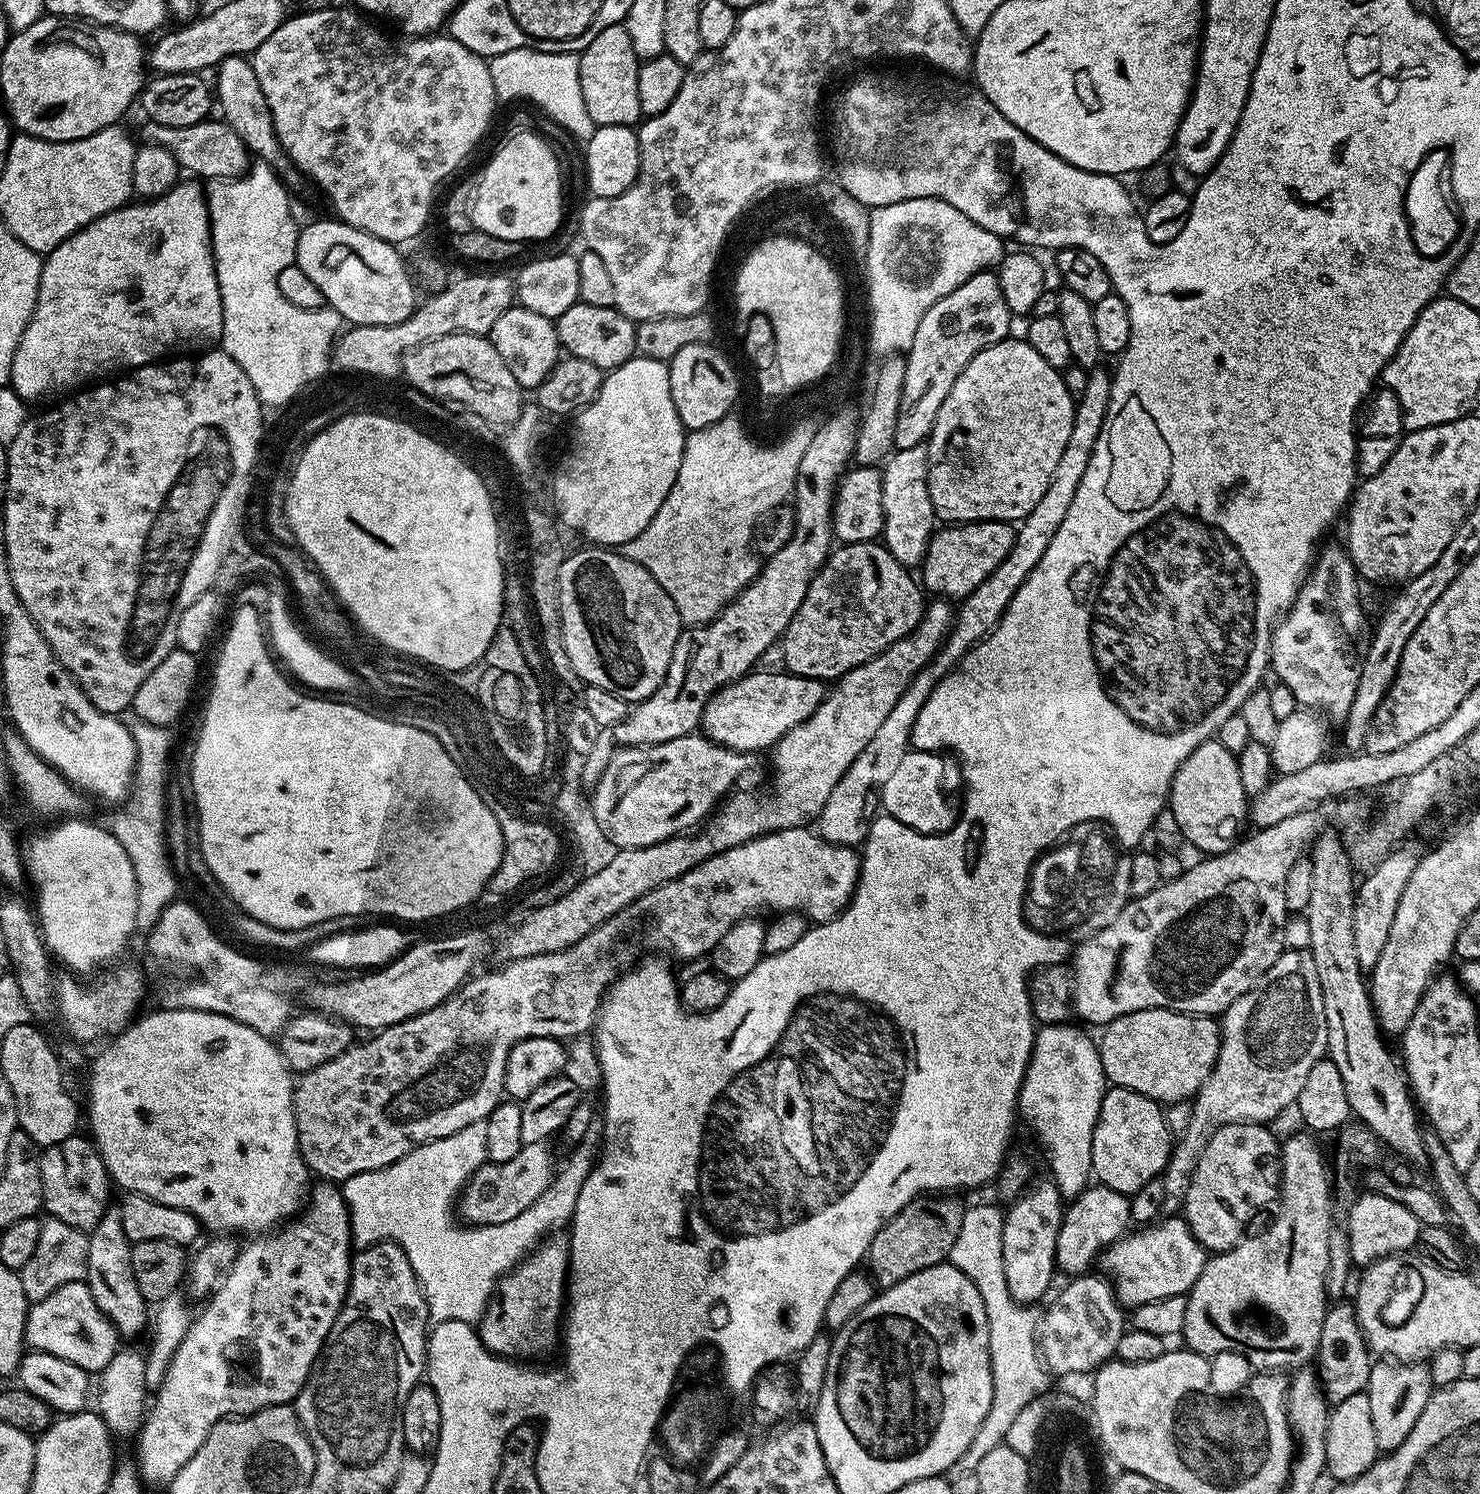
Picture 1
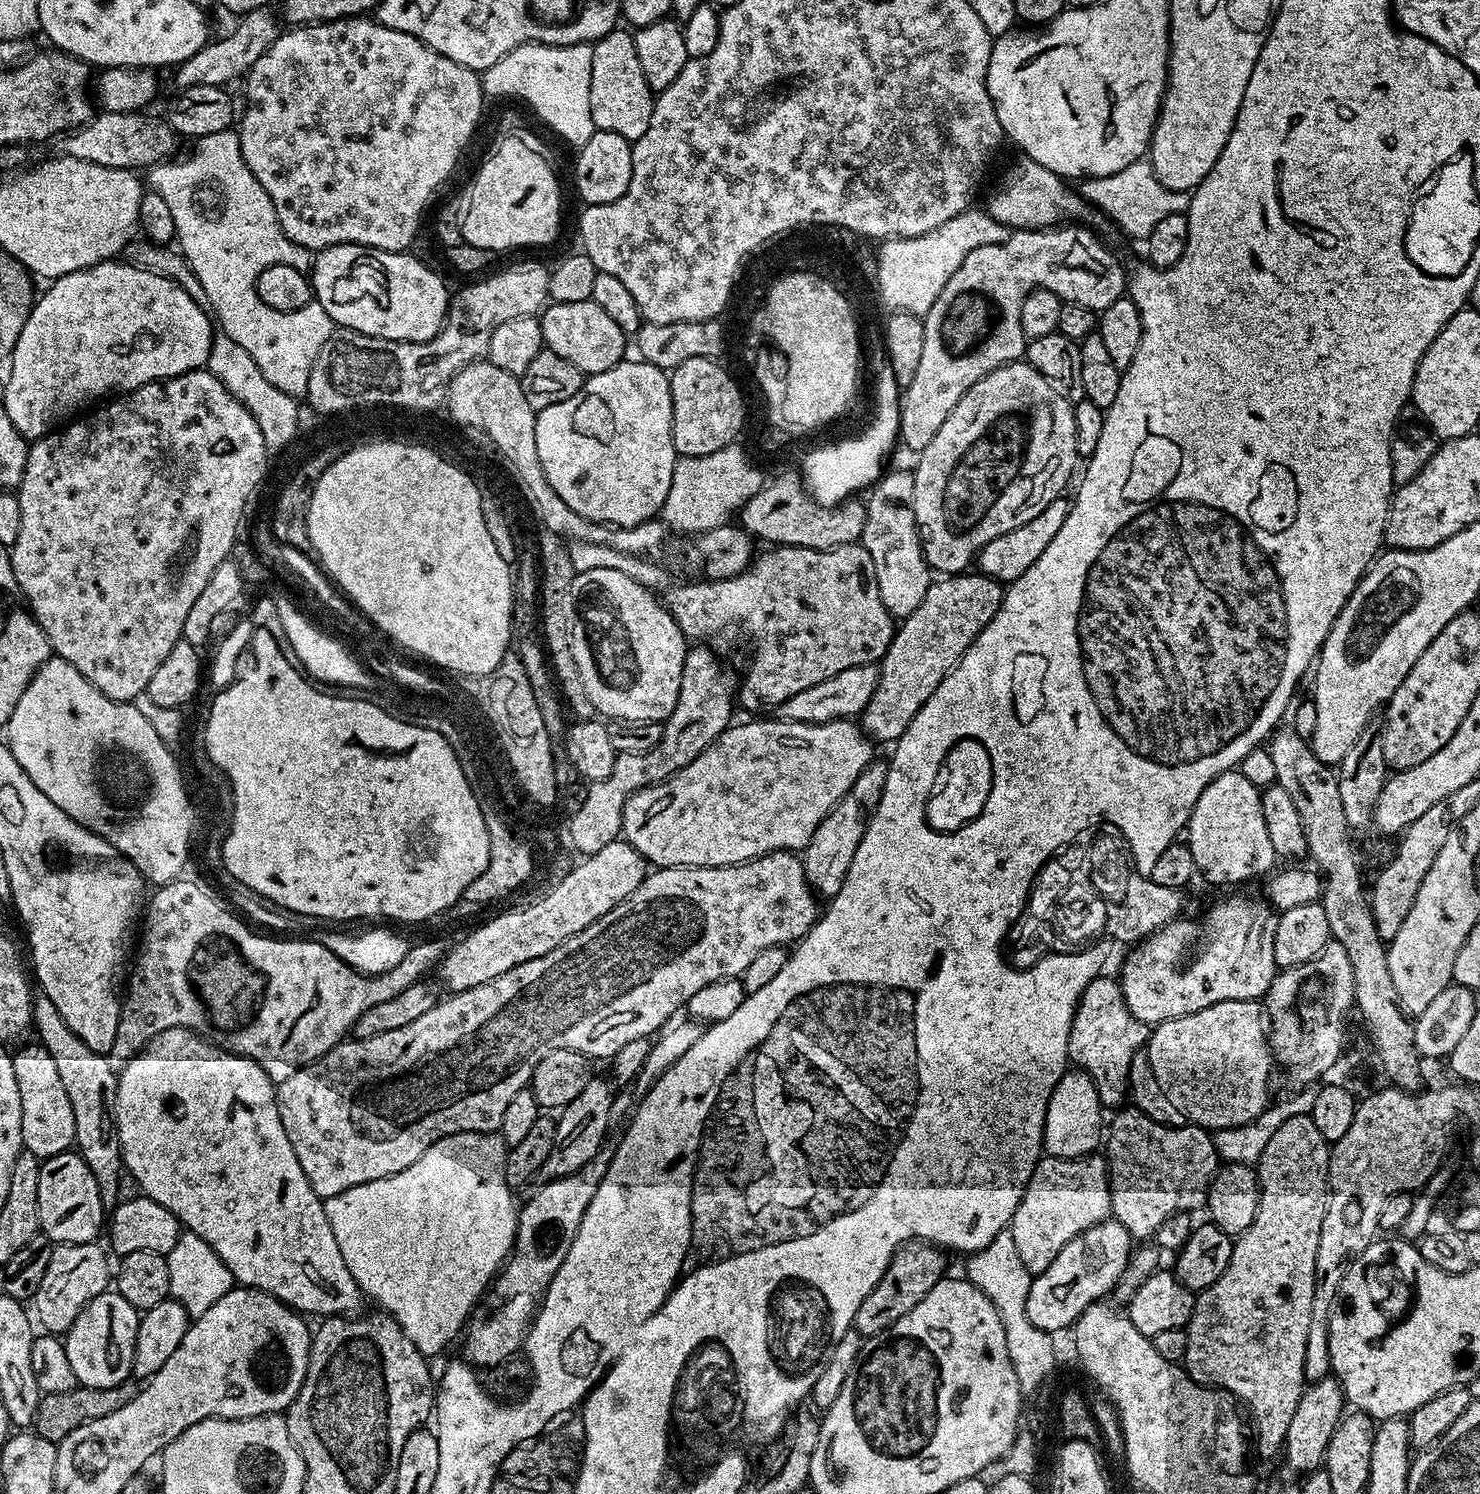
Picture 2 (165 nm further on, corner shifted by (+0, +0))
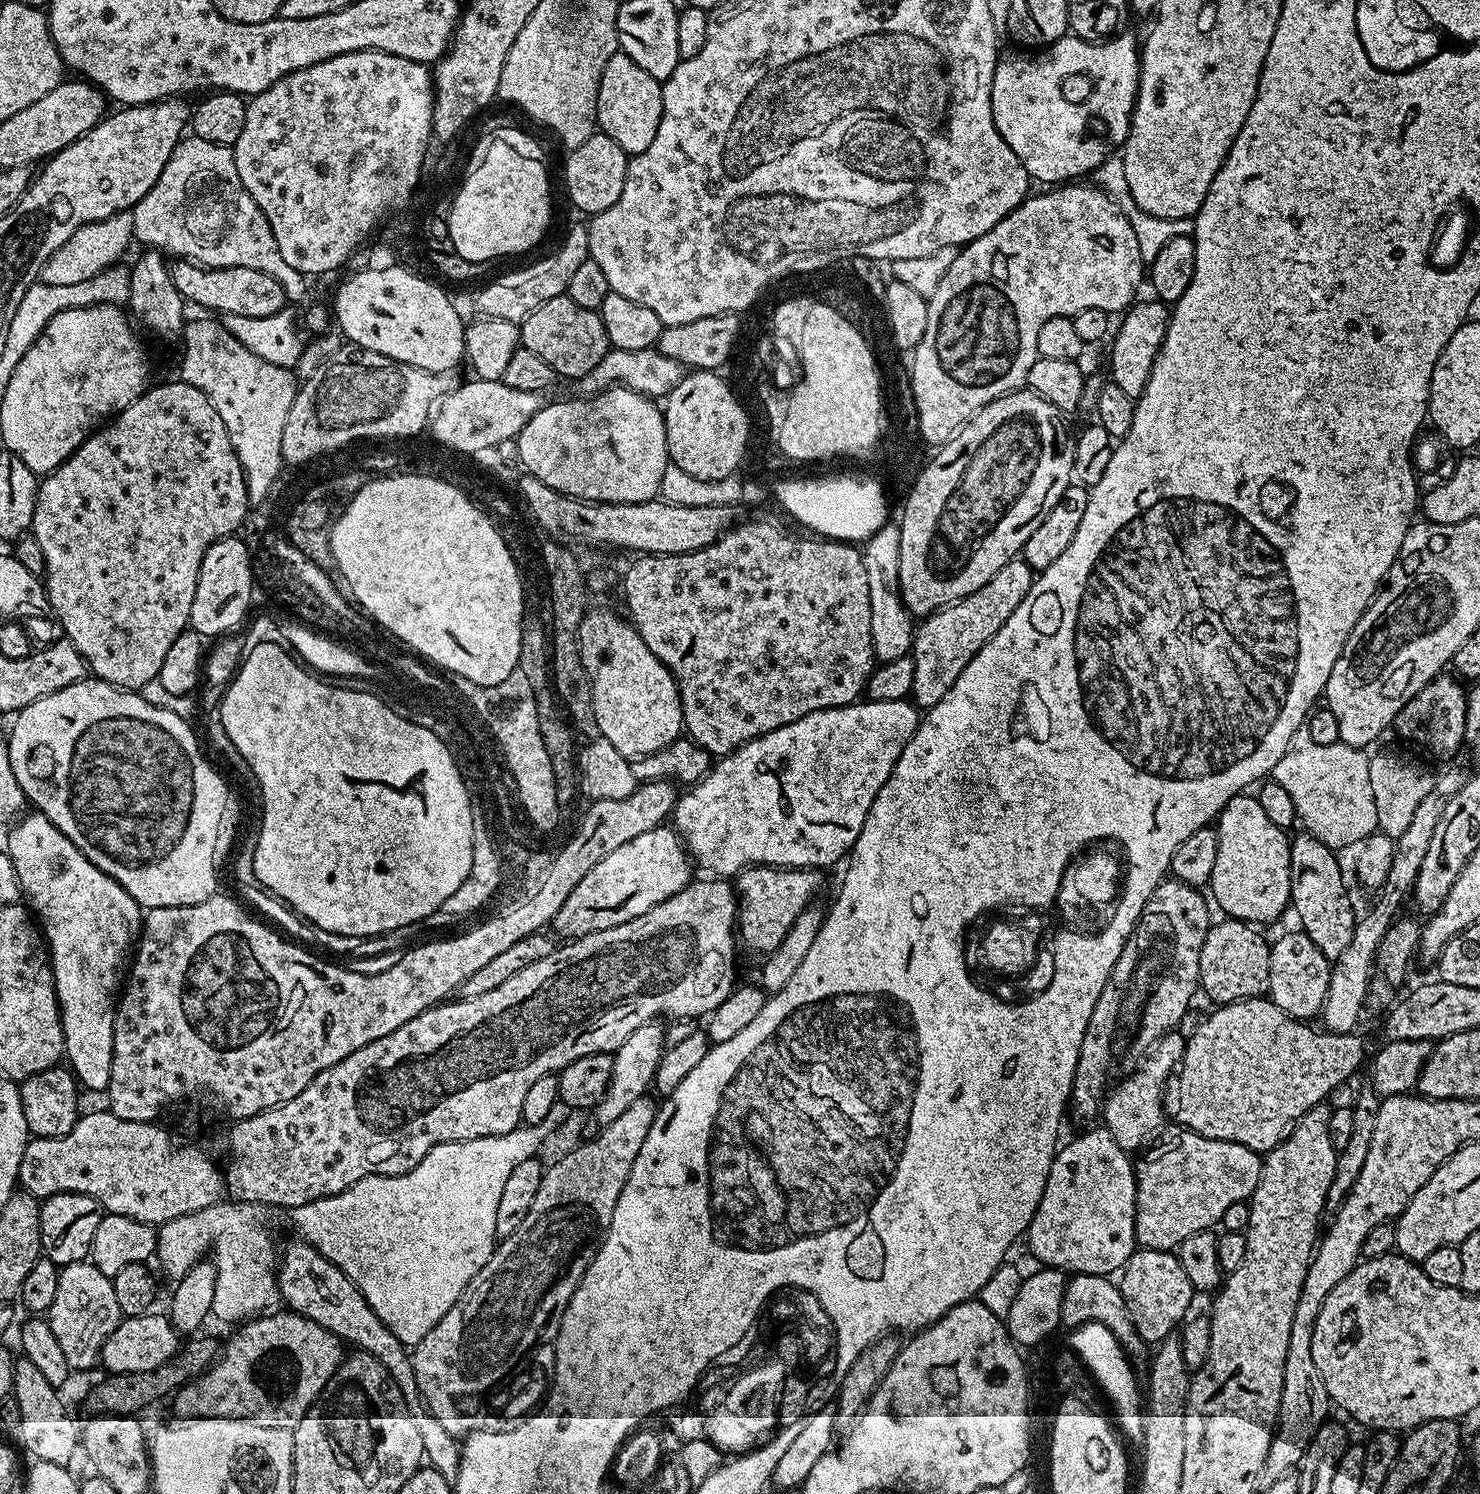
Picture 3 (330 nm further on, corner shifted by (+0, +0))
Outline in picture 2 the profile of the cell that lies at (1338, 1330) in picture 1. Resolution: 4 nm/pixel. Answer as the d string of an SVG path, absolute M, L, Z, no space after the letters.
M1329 1374L1320 1380L1311 1381L1305 1387L1298 1402L1298 1410L1294 1410L1294 1418L1290 1418L1290 1426L1284 1435L1282 1457L1284 1456L1290 1471L1311 1474L1323 1465L1330 1438L1345 1412L1344 1391L1340 1389L1340 1382L1335 1376Z

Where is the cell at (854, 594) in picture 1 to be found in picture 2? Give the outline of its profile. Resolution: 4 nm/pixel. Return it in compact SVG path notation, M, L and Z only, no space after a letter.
M857 542L855 544L843 544L837 548L827 548L826 550L818 550L817 548L785 548L783 546L773 547L771 550L764 550L764 552L753 559L752 564L745 572L738 574L734 578L726 578L725 580L709 580L699 579L697 582L688 582L692 584L680 584L677 588L672 588L668 592L668 600L666 599L666 607L668 613L673 616L678 622L678 626L682 630L682 634L689 641L692 642L712 642L708 640L725 640L726 643L732 643L737 636L741 636L744 640L749 640L752 643L752 661L748 664L748 669L744 672L744 681L741 679L738 684L738 704L745 708L746 711L752 712L748 714L760 714L763 708L772 708L772 710L779 709L780 705L786 703L790 698L794 698L794 694L802 694L802 690L810 690L810 686L818 686L818 682L826 682L830 678L834 678L834 674L842 674L842 670L850 670L854 666L862 666L863 664L875 664L884 659L884 655L888 653L888 648L892 644L892 638L894 635L894 618L886 610L886 606L882 606L882 594L878 594L878 582L876 581L876 575L874 574L874 558L870 558L870 554L864 548L863 543Z

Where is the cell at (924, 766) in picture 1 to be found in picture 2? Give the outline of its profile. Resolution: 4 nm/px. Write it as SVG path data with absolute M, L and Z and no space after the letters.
M960 739L947 752L940 780L941 784L928 800L927 822L936 832L959 832L976 820L985 808L993 786L993 764L989 751L976 739Z

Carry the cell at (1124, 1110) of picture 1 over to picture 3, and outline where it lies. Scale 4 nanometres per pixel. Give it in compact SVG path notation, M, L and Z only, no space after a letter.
M1187 1130L1177 1131L1176 1145L1173 1148L1167 1148L1166 1145L1160 1144L1141 1164L1135 1165L1136 1169L1136 1242L1139 1247L1153 1248L1154 1250L1162 1250L1163 1252L1171 1252L1178 1248L1179 1244L1184 1242L1186 1238L1190 1238L1192 1234L1198 1234L1200 1231L1215 1229L1217 1225L1223 1221L1226 1210L1230 1210L1230 1206L1242 1204L1251 1201L1254 1190L1260 1181L1260 1166L1262 1163L1261 1153L1250 1150L1246 1146L1242 1146L1238 1142L1222 1142L1214 1138L1206 1138L1200 1136L1197 1132Z

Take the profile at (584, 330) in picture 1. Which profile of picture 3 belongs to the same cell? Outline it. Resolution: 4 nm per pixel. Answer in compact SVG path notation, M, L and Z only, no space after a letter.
M567 296L550 298L538 306L520 324L520 343L526 350L534 350L538 358L550 362L557 377L579 378L590 374L610 350L606 330L600 321L599 311L583 308Z

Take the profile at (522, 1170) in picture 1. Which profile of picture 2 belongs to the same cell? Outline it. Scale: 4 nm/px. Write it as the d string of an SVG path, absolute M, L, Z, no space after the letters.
M589 1078L586 1090L582 1090L582 1094L578 1094L578 1098L574 1098L574 1102L567 1104L559 1113L554 1146L539 1171L545 1181L557 1180L582 1170L582 1166L586 1166L586 1162L590 1162L594 1154L605 1147L604 1135L607 1134L608 1123L612 1120L612 1090L614 1091L613 1085L605 1080Z

